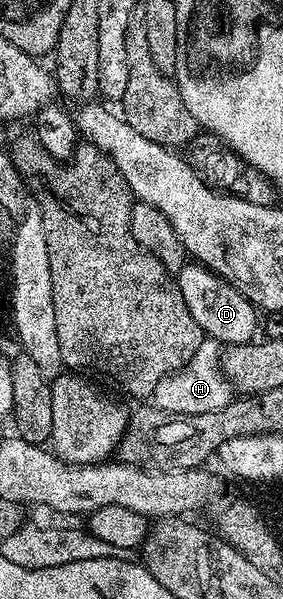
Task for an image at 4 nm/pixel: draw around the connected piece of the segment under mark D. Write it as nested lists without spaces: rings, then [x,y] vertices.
[[[197,261],[186,262],[175,278],[183,301],[187,301],[187,309],[191,309],[191,317],[195,317],[205,336],[222,345],[254,342],[253,334],[259,331],[259,311],[240,289]]]

